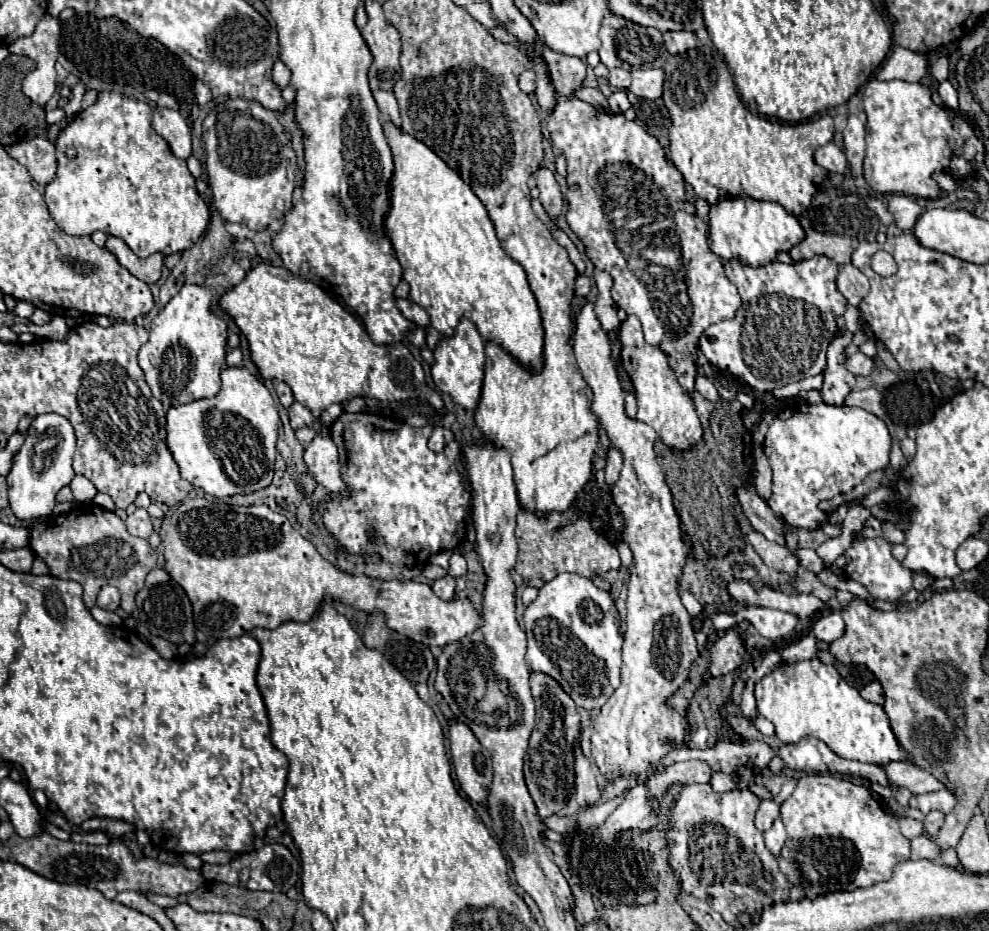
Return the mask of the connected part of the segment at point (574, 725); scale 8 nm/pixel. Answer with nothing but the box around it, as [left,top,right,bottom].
[525,672,581,818]

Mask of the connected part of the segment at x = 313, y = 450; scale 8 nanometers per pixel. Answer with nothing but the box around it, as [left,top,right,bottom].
[219,262,441,493]

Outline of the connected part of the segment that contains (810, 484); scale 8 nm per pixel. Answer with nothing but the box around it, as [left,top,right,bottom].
[763,402,891,528]

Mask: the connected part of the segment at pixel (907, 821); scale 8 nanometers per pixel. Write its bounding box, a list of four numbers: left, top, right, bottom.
[899,816,923,838]

